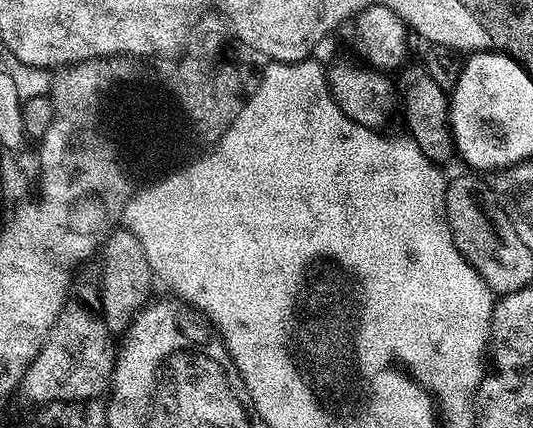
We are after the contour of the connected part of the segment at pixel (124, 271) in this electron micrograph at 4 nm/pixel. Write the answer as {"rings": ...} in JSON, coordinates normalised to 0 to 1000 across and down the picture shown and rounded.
{"rings":[[[218,533],[203,554],[189,584],[191,600],[193,668],[186,675],[186,703],[193,710],[189,738],[205,776],[212,783],[229,783],[238,776],[263,722],[285,701],[287,640],[280,624],[280,605],[272,605],[272,586],[265,577],[265,565],[257,561],[257,549],[250,549],[235,533]]]}

